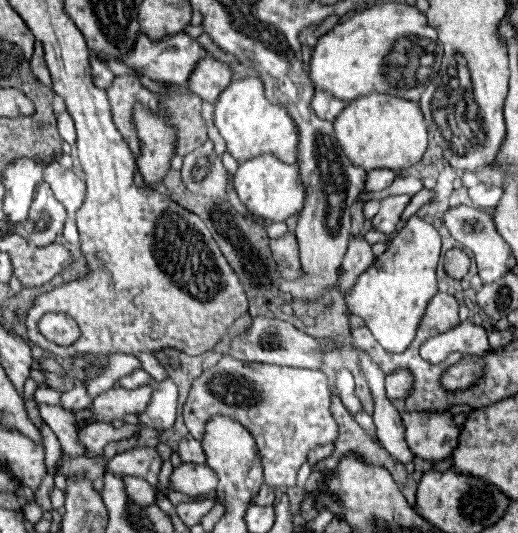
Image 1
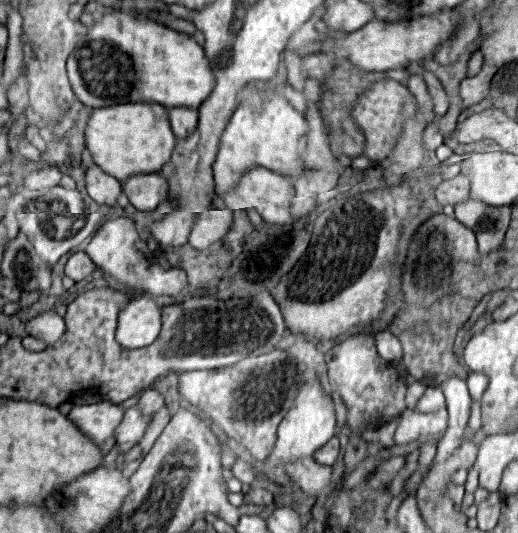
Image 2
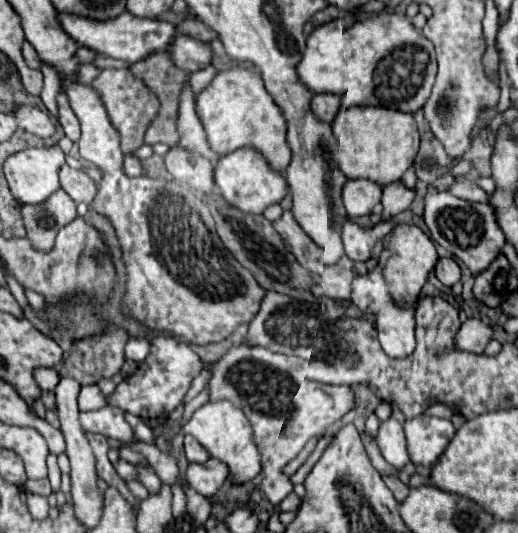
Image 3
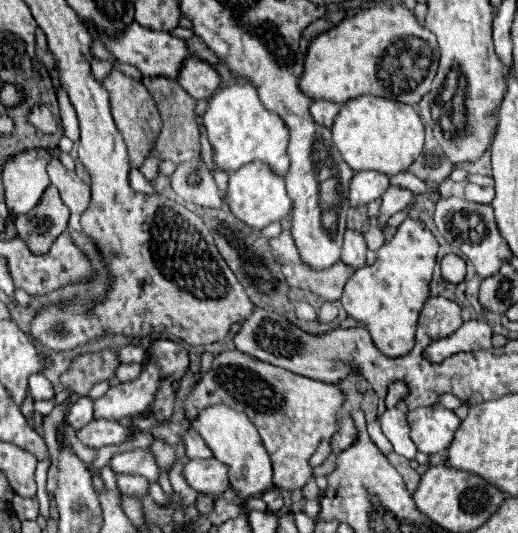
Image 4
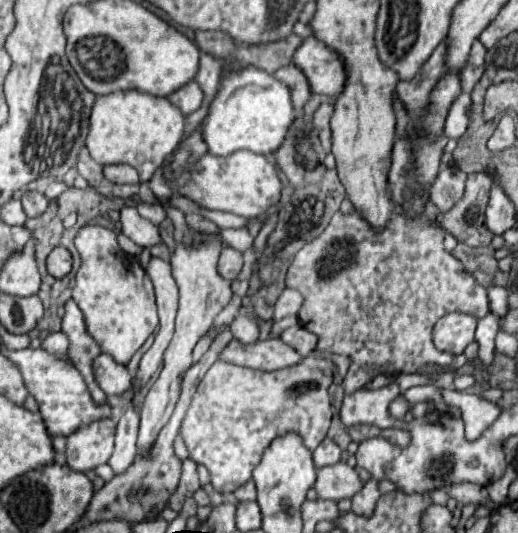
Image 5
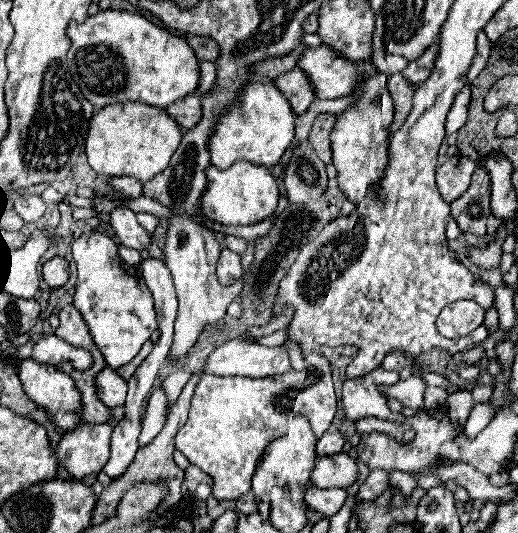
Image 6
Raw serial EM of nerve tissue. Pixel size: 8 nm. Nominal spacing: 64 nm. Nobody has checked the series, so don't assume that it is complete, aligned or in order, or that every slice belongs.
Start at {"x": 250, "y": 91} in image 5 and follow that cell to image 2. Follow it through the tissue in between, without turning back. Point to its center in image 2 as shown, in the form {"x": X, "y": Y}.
{"x": 275, "y": 139}

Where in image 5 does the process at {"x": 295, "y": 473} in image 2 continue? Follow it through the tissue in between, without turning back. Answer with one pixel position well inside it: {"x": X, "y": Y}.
{"x": 339, "y": 482}

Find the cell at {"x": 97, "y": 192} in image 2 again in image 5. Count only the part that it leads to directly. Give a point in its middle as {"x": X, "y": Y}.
{"x": 146, "y": 235}

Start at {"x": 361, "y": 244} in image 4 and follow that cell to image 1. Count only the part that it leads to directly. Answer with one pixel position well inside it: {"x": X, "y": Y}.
{"x": 359, "y": 256}

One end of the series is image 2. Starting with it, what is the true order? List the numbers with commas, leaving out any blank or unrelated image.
2, 3, 4, 1, 6, 5

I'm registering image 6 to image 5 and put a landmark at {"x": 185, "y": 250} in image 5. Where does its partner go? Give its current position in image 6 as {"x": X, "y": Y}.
{"x": 182, "y": 259}

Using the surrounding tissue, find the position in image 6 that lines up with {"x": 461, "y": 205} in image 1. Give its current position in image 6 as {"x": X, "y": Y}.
{"x": 53, "y": 214}

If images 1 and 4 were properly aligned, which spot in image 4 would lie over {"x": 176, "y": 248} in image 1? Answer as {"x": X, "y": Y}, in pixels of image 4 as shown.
{"x": 174, "y": 249}

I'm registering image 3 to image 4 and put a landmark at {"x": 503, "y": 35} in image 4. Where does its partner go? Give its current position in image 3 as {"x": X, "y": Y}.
{"x": 502, "y": 39}

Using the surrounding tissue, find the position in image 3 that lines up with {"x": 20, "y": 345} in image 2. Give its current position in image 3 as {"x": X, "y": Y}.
{"x": 502, "y": 350}

